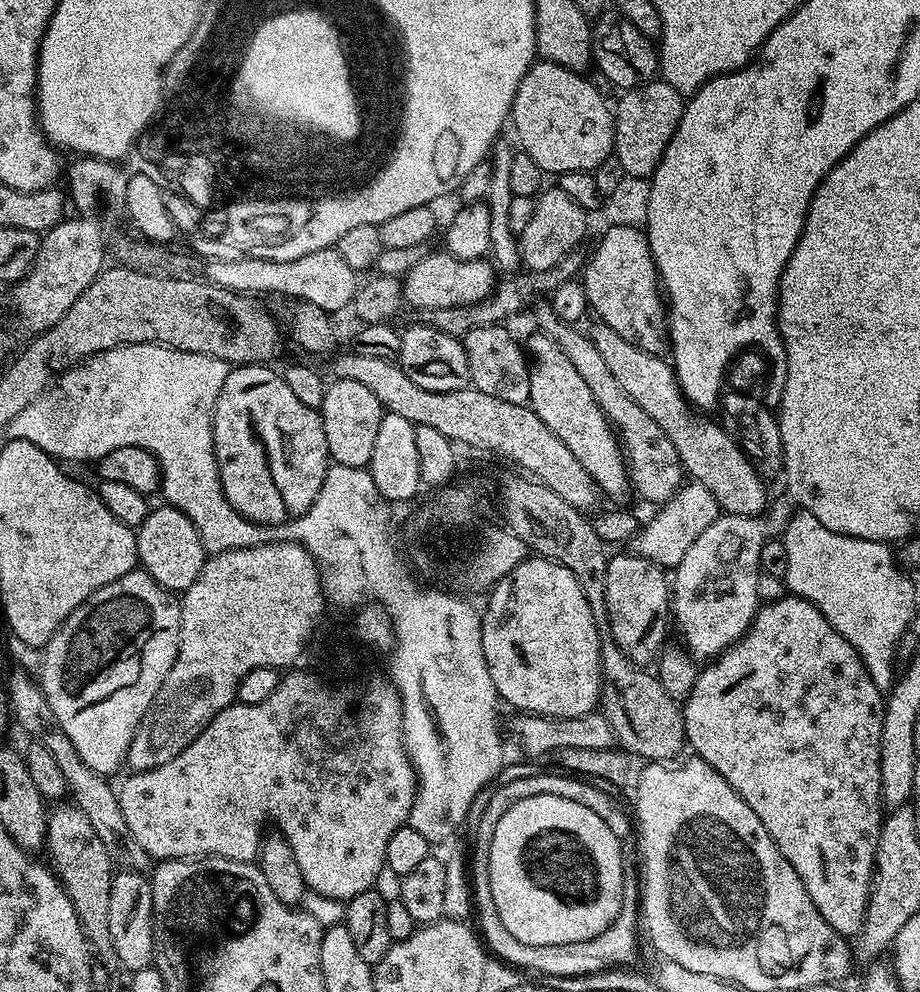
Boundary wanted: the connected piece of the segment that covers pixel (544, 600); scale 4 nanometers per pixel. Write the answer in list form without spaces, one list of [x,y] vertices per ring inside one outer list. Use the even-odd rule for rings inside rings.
[[[525,558],[521,564],[514,566],[503,578],[496,581],[491,589],[492,597],[488,605],[482,608],[482,650],[486,654],[486,666],[490,670],[490,678],[496,687],[496,695],[501,701],[513,704],[516,710],[533,716],[551,716],[553,718],[574,718],[585,715],[597,707],[600,699],[600,640],[598,630],[594,626],[590,605],[578,586],[577,579],[562,564],[543,558]]]

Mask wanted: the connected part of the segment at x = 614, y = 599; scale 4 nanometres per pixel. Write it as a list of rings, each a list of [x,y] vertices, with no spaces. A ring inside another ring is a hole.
[[[635,554],[612,556],[605,576],[606,612],[610,630],[620,652],[633,664],[648,666],[665,647],[664,635],[670,632],[670,584],[665,569]]]

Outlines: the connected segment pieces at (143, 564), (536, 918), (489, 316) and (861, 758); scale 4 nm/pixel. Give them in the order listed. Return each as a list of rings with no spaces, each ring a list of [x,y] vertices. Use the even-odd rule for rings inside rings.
[[[167,506],[153,507],[148,513],[146,522],[135,529],[136,559],[139,567],[154,578],[163,588],[173,594],[183,594],[198,578],[202,570],[206,553],[194,522],[182,514],[182,510]]]
[[[538,794],[534,798],[522,798],[522,802],[514,802],[506,814],[498,821],[498,826],[494,826],[494,838],[490,842],[488,851],[488,881],[490,882],[490,894],[494,898],[494,906],[498,906],[498,918],[502,918],[502,926],[510,930],[518,942],[526,942],[530,946],[554,946],[555,944],[565,944],[566,942],[586,942],[606,926],[618,918],[620,907],[622,906],[622,862],[624,852],[620,849],[618,838],[614,838],[614,830],[594,814],[594,810],[586,810],[586,806],[581,806],[578,802],[570,802],[570,798],[554,798],[554,794]]]
[[[577,250],[566,254],[562,262],[554,262],[550,270],[533,272],[531,270],[521,270],[515,274],[508,274],[493,287],[493,290],[484,300],[474,302],[472,305],[447,306],[441,309],[419,309],[419,323],[428,324],[434,330],[442,330],[442,334],[450,334],[457,338],[463,338],[470,330],[478,330],[478,326],[490,326],[491,324],[504,324],[511,316],[516,316],[524,307],[535,305],[538,298],[547,297],[562,282],[575,280],[581,275],[586,263],[586,256],[583,251]]]
[[[785,594],[780,600],[765,603],[756,609],[756,617],[748,632],[711,662],[705,663],[696,673],[696,681],[690,694],[682,701],[684,713],[684,739],[689,749],[693,748],[699,759],[713,768],[732,789],[737,792],[762,818],[762,826],[770,834],[770,838],[778,846],[782,858],[794,866],[794,874],[802,878],[802,886],[806,886],[806,894],[810,894],[810,902],[826,918],[826,922],[835,932],[848,938],[859,929],[864,912],[868,908],[868,896],[872,892],[872,877],[876,871],[876,847],[880,837],[882,823],[882,777],[880,774],[880,739],[882,738],[882,722],[886,700],[882,690],[870,678],[860,655],[826,622],[826,618],[810,602],[801,596]]]

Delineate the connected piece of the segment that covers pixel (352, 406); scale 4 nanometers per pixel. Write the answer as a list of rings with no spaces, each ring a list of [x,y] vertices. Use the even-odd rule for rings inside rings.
[[[333,379],[324,389],[324,401],[318,409],[320,420],[324,423],[326,430],[326,446],[332,464],[342,466],[354,466],[355,468],[367,468],[370,462],[370,454],[374,454],[374,438],[378,434],[382,409],[378,398],[366,390],[366,386],[361,386],[358,382],[349,380]]]

